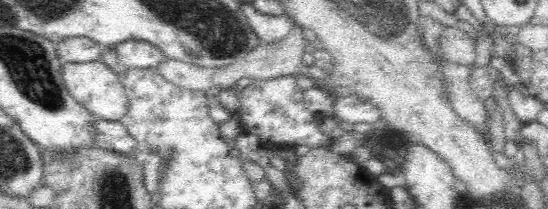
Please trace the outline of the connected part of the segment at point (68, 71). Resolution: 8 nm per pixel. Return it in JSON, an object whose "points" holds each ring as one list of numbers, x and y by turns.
{"points":[[100,59,85,63,69,63,63,67,63,81,69,95,93,117,104,120,120,122,128,111,129,103,121,78,122,76,115,74]]}

